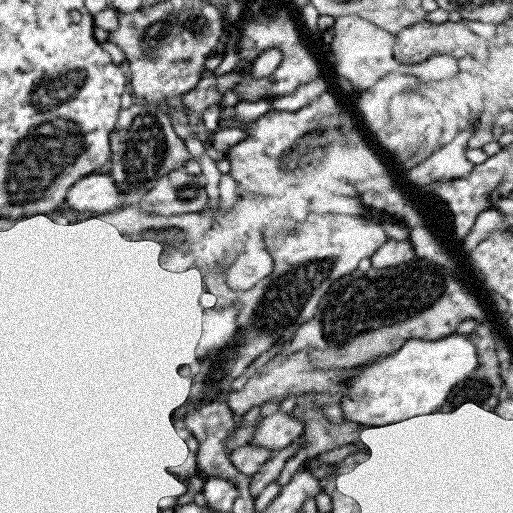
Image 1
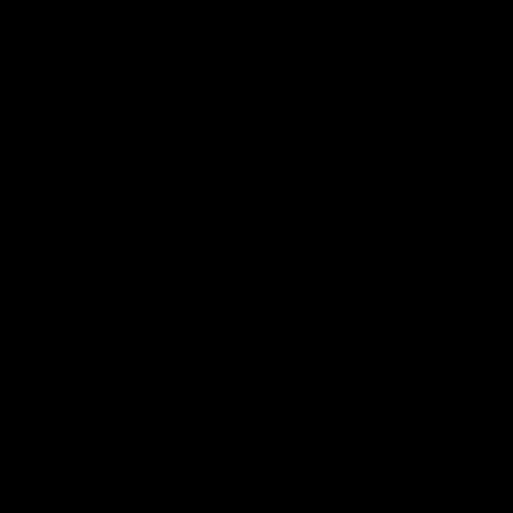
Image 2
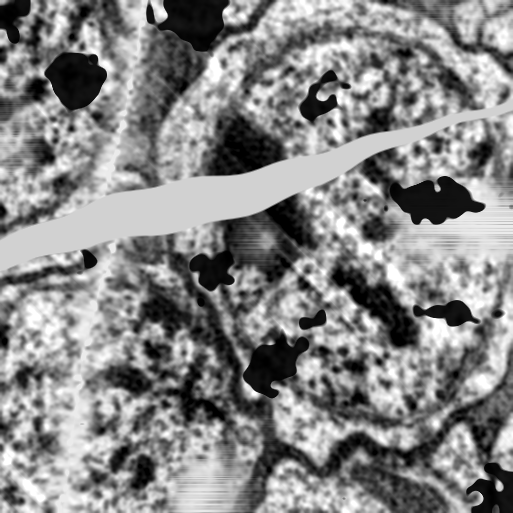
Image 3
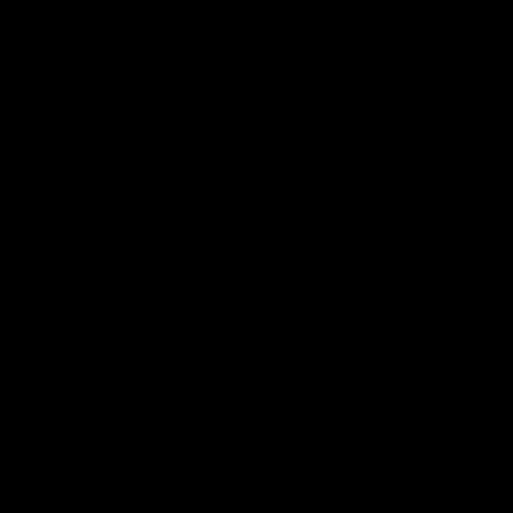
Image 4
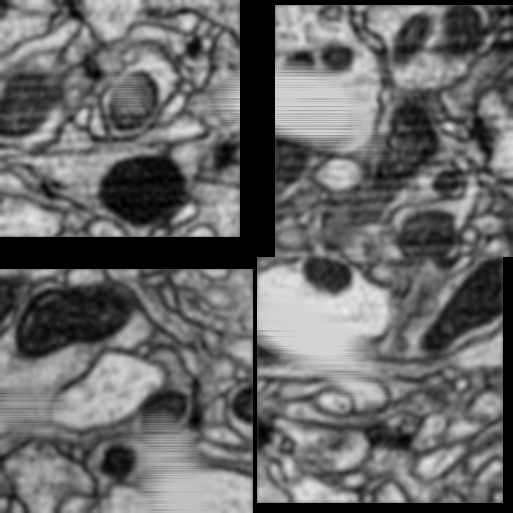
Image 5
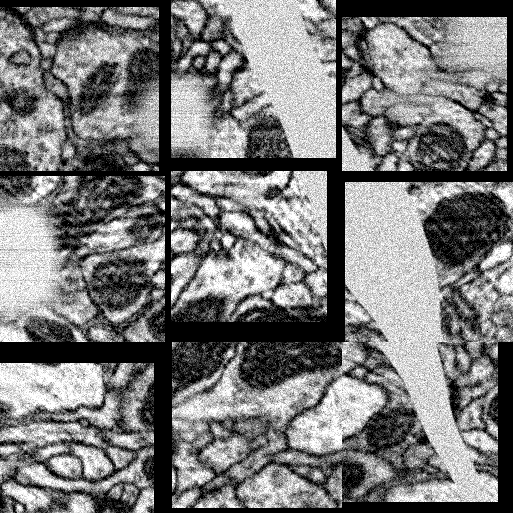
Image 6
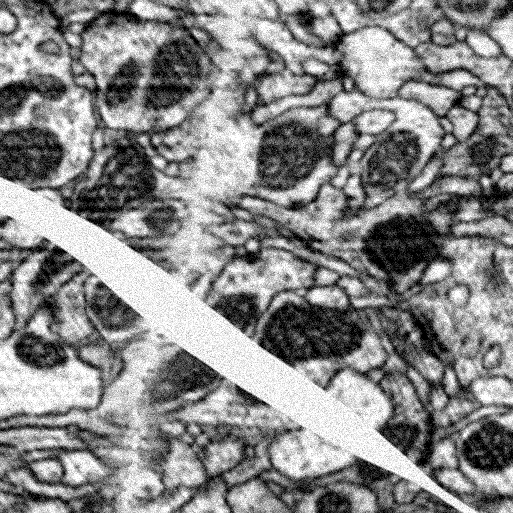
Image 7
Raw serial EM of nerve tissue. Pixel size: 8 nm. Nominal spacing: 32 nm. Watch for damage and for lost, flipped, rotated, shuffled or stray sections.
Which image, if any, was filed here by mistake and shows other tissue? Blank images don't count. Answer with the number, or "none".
3

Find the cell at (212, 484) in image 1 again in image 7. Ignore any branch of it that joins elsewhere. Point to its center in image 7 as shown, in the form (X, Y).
(160, 508)

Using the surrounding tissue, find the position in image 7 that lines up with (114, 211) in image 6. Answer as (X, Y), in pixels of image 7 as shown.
(130, 201)

